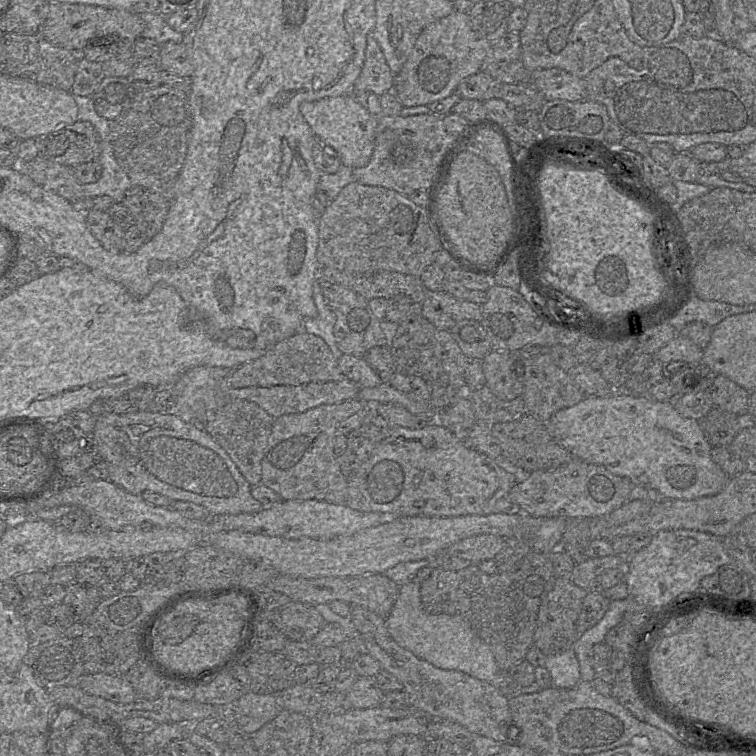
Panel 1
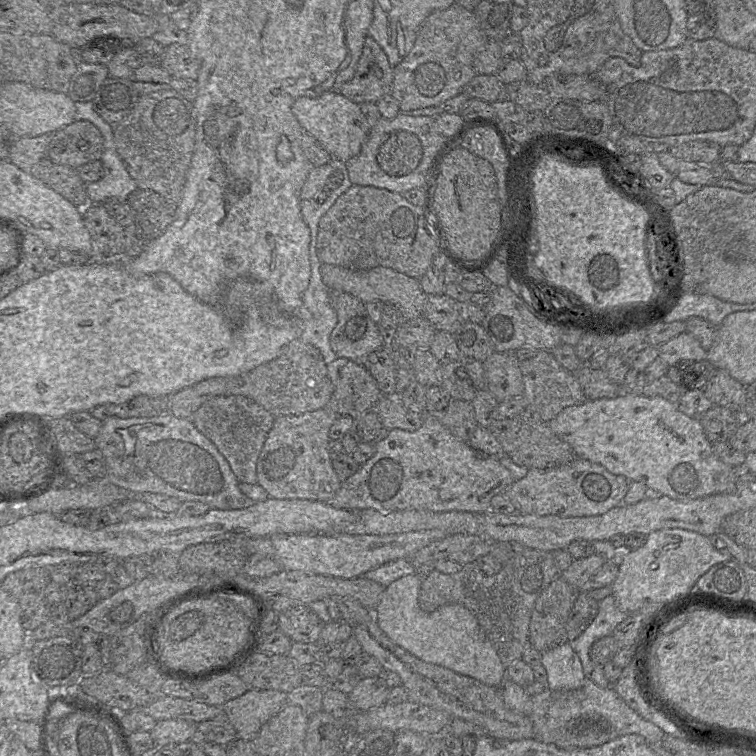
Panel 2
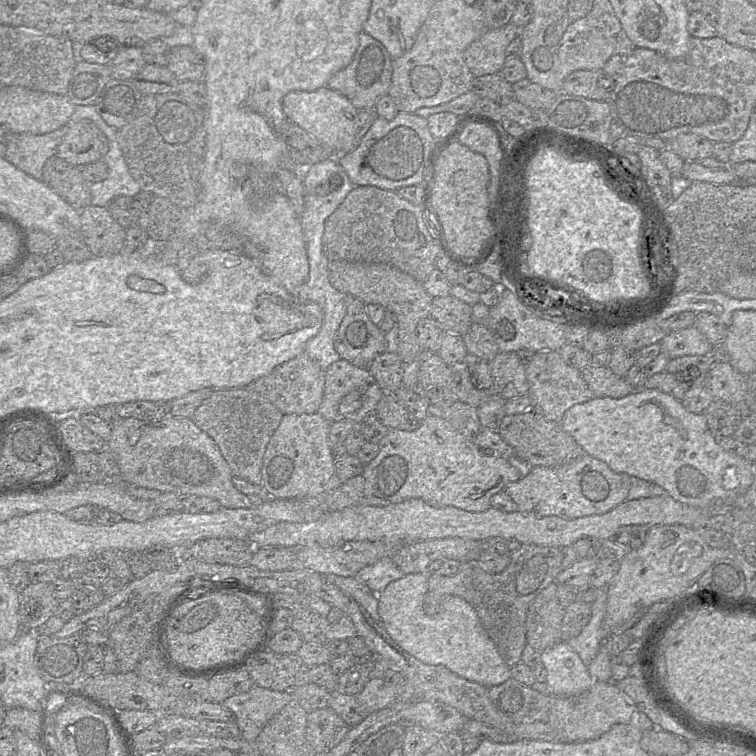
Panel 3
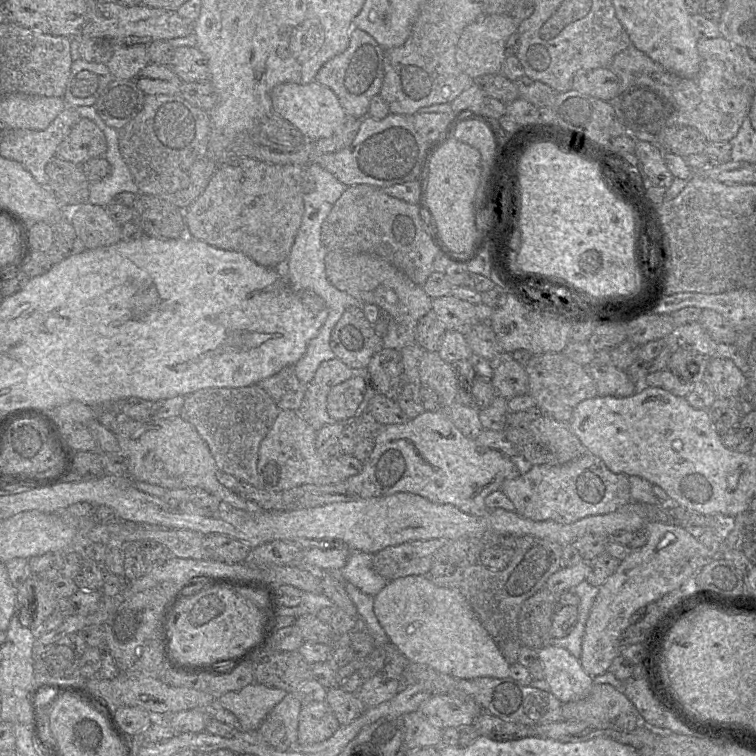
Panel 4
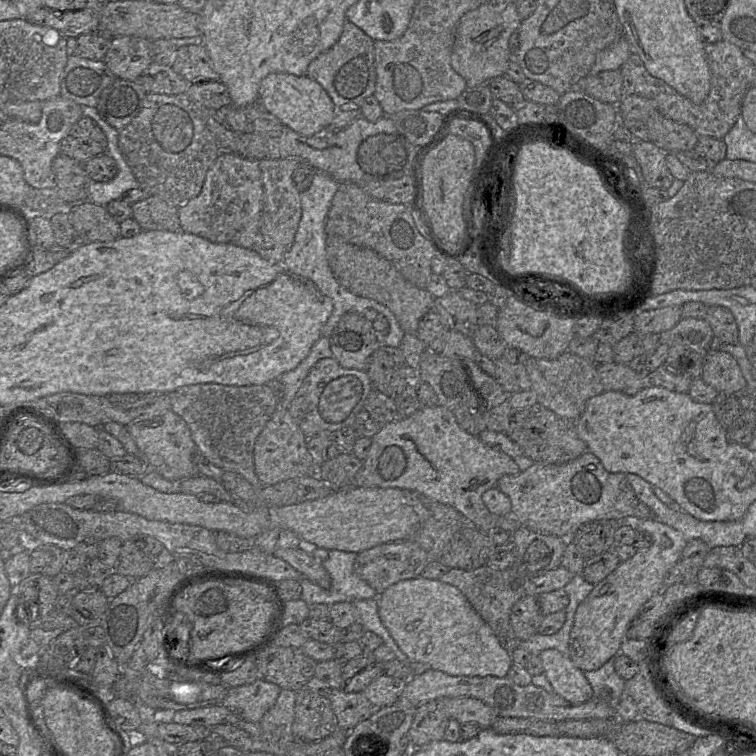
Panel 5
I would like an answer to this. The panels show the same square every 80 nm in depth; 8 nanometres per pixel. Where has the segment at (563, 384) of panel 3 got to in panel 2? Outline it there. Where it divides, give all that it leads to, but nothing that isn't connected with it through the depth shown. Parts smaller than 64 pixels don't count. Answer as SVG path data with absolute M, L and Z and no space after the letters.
M540 350L525 361L519 362L523 377L524 393L528 409L536 410L544 421L550 421L564 408L587 400L574 374L564 368L548 350Z

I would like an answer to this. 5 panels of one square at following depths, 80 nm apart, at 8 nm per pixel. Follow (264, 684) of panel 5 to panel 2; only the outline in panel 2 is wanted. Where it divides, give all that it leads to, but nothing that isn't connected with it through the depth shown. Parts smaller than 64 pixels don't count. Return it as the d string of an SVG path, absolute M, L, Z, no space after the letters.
M249 689L243 695L225 703L223 717L225 717L237 732L238 738L252 741L259 733L263 725L278 714L288 705L287 693L277 690Z

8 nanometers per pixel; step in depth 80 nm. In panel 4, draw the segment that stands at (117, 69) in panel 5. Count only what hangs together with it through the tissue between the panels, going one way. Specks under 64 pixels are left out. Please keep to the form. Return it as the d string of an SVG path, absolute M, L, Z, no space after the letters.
M114 43L112 57L106 63L113 79L133 79L150 63L147 45Z

